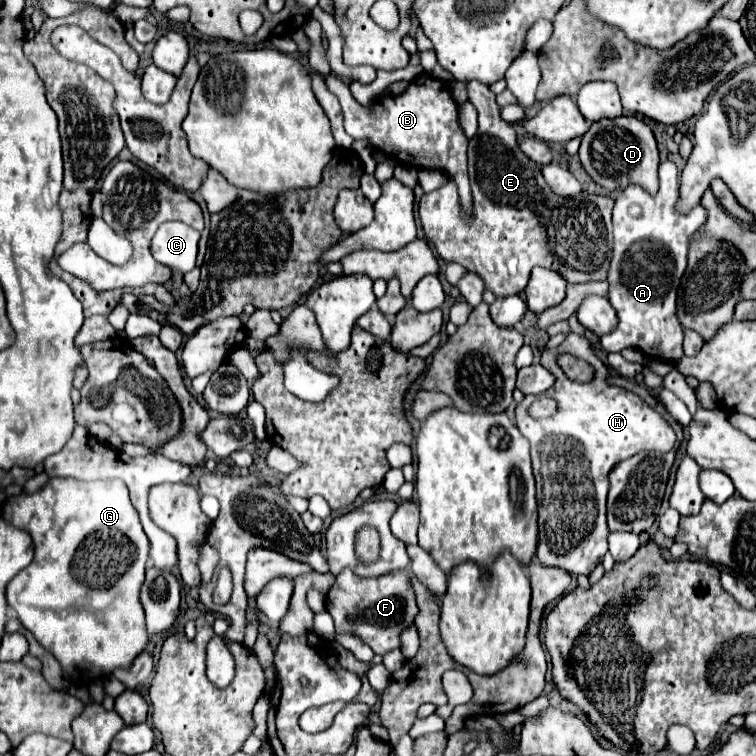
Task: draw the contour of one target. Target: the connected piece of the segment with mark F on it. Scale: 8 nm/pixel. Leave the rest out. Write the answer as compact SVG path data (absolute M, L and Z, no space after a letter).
M345 568L331 586L327 594L327 612L335 620L337 634L357 634L363 638L375 654L387 654L395 648L401 648L401 632L413 626L415 616L419 614L417 596L411 584L413 574L409 570L389 572L379 578L361 578L351 568Z

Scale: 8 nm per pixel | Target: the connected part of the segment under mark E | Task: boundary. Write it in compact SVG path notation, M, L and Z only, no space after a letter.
M471 80L467 82L467 92L469 102L479 112L479 132L469 142L469 180L473 192L471 216L463 220L453 180L449 180L447 184L429 194L423 194L419 200L421 226L427 240L435 246L437 254L445 262L457 262L467 270L477 272L483 278L485 288L489 288L495 296L509 296L523 292L533 266L555 270L567 282L605 280L613 244L613 232L611 232L613 198L587 192L581 192L579 196L573 198L555 196L547 186L547 182L543 180L541 168L521 152L515 128L501 120L495 94L489 90L489 86Z

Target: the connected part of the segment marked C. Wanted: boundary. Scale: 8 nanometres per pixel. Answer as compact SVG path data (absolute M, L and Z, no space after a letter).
M165 222L153 236L151 254L159 264L187 274L195 268L199 236L183 222Z

